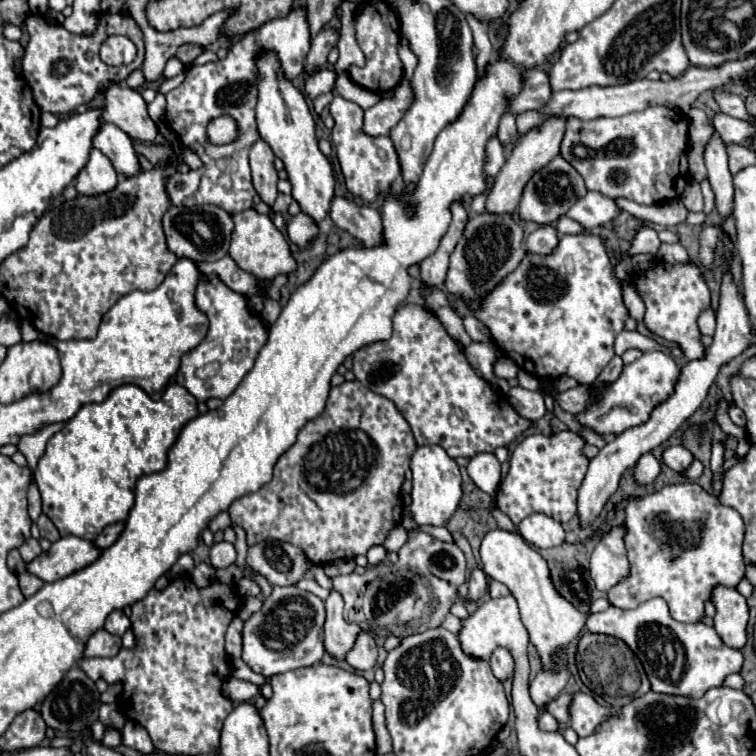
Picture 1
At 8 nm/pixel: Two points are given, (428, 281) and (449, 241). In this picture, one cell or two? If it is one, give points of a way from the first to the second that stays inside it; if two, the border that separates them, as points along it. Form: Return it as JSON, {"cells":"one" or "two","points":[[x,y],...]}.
{"cells":"one","points":[[429,281]]}

